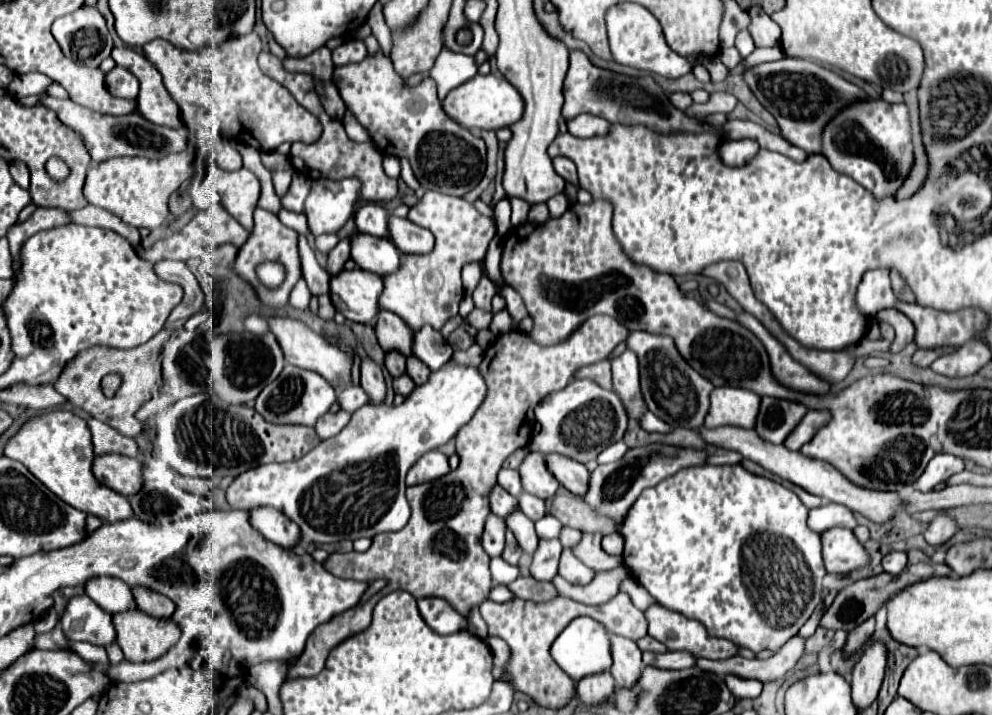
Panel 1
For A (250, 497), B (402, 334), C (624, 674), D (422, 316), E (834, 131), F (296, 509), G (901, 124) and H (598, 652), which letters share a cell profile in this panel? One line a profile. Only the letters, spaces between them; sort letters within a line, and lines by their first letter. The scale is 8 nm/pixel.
A F
B
C
D
E G
H

